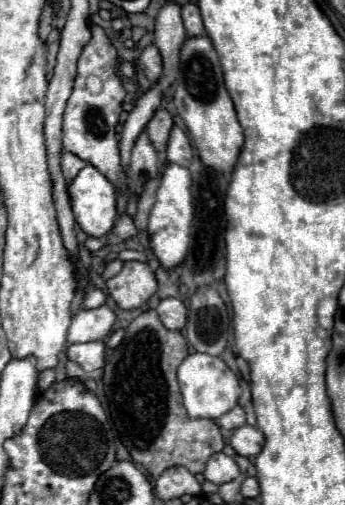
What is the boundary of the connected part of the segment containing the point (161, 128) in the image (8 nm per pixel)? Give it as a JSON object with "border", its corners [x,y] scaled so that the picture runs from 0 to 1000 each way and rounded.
{"border":[[[461,216],[443,236],[426,244],[426,267],[438,275],[438,283],[449,287],[455,303],[472,303],[484,295],[484,275],[490,275],[490,263],[496,263],[496,251],[501,251],[501,236],[484,220]]]}

